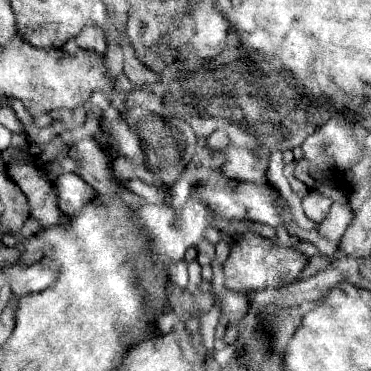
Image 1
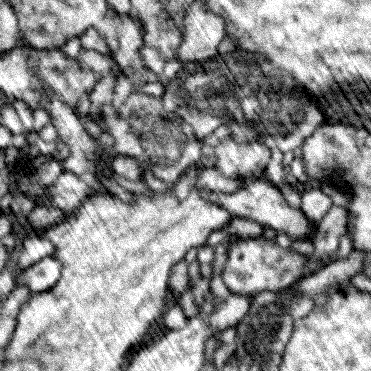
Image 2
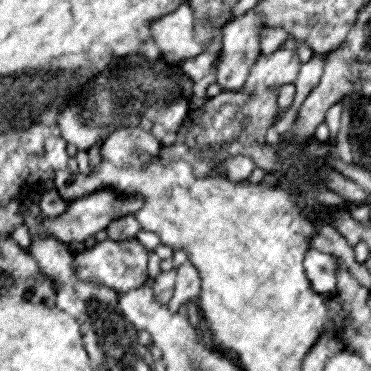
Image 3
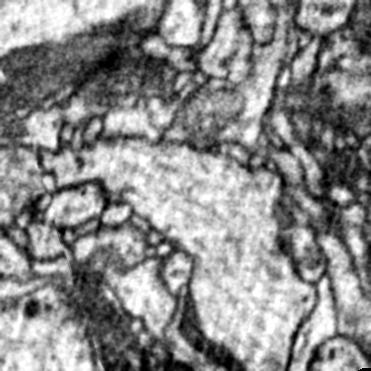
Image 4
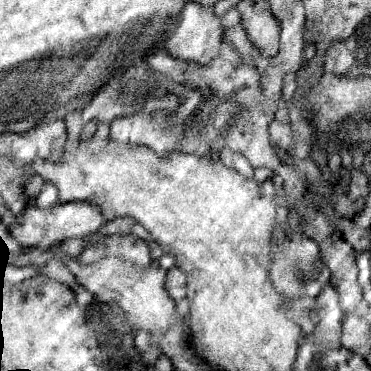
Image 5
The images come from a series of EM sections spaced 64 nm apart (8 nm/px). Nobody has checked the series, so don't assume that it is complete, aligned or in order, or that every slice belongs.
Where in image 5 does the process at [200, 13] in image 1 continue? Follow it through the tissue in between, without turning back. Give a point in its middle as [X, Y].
[191, 43]

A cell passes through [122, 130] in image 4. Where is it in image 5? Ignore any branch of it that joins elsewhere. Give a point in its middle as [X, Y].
[164, 132]

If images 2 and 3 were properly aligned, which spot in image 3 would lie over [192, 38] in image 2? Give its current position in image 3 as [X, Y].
[178, 38]

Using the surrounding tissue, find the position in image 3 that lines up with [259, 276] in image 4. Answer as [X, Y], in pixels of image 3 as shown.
[264, 289]

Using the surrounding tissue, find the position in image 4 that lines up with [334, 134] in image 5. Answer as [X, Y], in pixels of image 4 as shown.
[329, 121]

